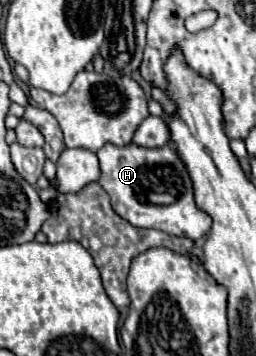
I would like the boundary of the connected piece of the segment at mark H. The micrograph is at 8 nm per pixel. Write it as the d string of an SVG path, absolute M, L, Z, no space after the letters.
M104 145L98 151L100 159L100 185L110 195L110 203L116 215L126 219L138 229L160 229L170 235L200 239L210 231L212 219L200 211L192 197L192 181L186 173L182 159L170 145L144 149L138 145Z

